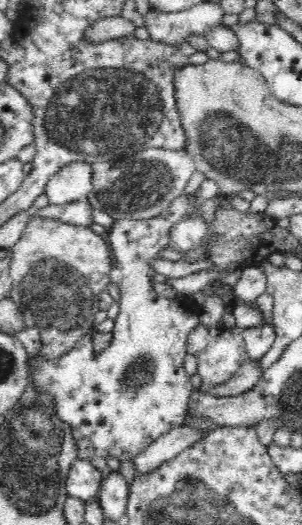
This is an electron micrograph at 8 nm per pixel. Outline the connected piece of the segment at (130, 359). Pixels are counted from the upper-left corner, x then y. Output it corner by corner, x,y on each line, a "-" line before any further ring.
182,195
170,203
170,206
158,216
150,220
135,221
132,219
115,219
105,234
107,244
112,248
114,261
110,274
110,283
120,289
120,313
115,320
112,331
113,340
101,354
95,355
90,344
91,335
84,334
74,349
68,353
45,360
45,358
29,358
28,372
38,391
48,391
55,401
55,410
60,421
71,426
78,456
80,460
90,460
93,456
102,458
112,457
118,460
132,461
138,453
154,442
162,434
184,425
190,395
194,390
190,383
190,375
184,370
183,362
187,353
187,339
194,328
200,323
200,307
191,297
180,298
159,297
154,292
154,283
151,278
153,268
149,266
151,261
161,258
160,251
169,248
170,229
186,215
201,215
195,204
195,195

